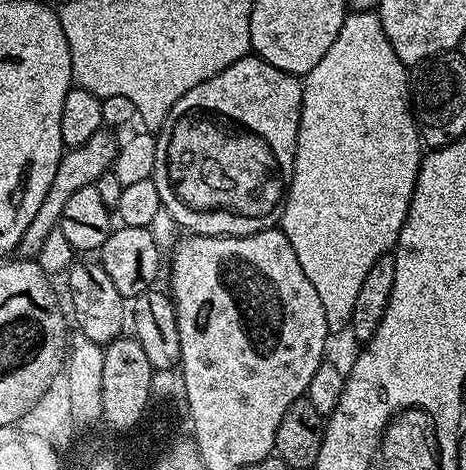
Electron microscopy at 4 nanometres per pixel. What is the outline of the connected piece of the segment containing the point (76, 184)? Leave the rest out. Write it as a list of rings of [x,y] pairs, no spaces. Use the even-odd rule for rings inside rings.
[[[102,128],[95,136],[91,136],[91,140],[87,140],[87,144],[74,146],[62,153],[61,163],[55,172],[55,180],[51,184],[47,196],[43,196],[43,204],[39,207],[39,212],[35,212],[35,220],[31,220],[31,224],[27,224],[27,232],[23,232],[23,240],[19,240],[17,245],[16,253],[22,259],[33,260],[40,255],[43,240],[47,240],[47,236],[51,236],[51,232],[58,229],[63,204],[67,204],[71,192],[75,192],[84,186],[92,186],[104,174],[110,173],[113,161],[117,159],[119,142],[118,139],[113,139],[108,133],[112,134],[108,129]]]

